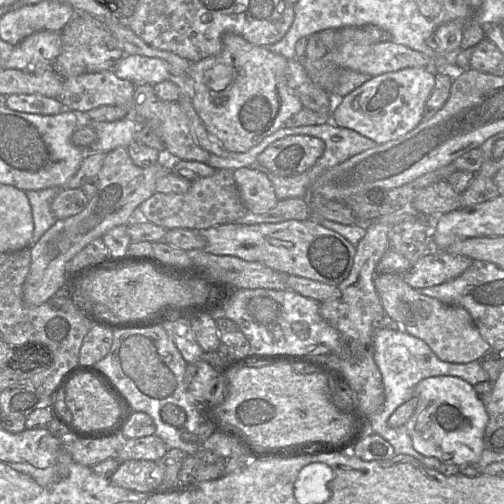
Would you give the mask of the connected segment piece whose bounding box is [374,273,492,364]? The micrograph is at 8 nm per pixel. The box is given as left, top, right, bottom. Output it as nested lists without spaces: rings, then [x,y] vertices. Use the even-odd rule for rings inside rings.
[[[396,273],[376,275],[374,285],[386,315],[400,324],[403,331],[423,340],[440,360],[449,363],[465,364],[479,360],[492,349],[480,334],[470,313],[465,308],[446,305],[435,298],[421,294],[418,290],[409,286],[401,275]]]

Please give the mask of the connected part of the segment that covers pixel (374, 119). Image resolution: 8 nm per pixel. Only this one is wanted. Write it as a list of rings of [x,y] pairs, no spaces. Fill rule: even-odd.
[[[413,67],[372,77],[342,100],[337,100],[331,121],[336,126],[358,132],[377,144],[397,139],[422,122],[426,101],[435,88],[435,75]]]

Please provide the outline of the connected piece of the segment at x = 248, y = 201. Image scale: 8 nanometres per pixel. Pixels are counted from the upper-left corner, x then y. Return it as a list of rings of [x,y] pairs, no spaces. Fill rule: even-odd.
[[[242,167],[233,171],[240,197],[247,211],[263,214],[278,203],[274,186],[259,170]]]

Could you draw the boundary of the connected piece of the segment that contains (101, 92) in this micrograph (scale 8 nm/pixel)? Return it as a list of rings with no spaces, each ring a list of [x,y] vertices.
[[[112,70],[83,74],[63,79],[58,100],[78,114],[86,114],[101,106],[118,106],[127,111],[127,118],[138,122],[133,95],[136,84],[115,76]]]

